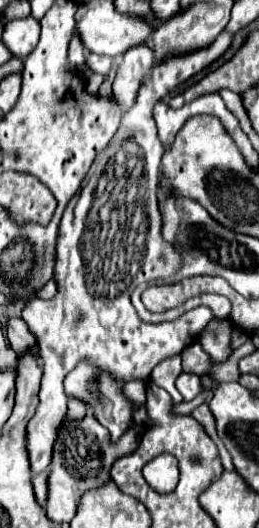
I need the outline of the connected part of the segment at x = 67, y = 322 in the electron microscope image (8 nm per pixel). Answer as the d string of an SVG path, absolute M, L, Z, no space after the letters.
M223 31L211 45L189 55L169 57L153 67L151 75L141 83L137 99L123 113L111 145L103 149L91 165L77 195L75 211L63 213L55 249L57 259L53 279L57 283L57 295L49 301L33 299L23 309L23 319L37 339L43 361L39 405L27 425L27 451L33 475L39 475L49 467L53 431L67 413L63 377L75 369L79 361L101 361L101 369L111 373L115 381L149 379L157 363L169 359L171 355L179 355L187 345L197 341L201 329L213 319L213 313L207 307L197 307L183 313L175 321L149 325L137 317L129 295L139 283L169 277L181 265L177 251L161 239L157 191L161 181L163 147L151 115L153 105L175 85L187 81L215 61L229 47L229 43L231 33Z

